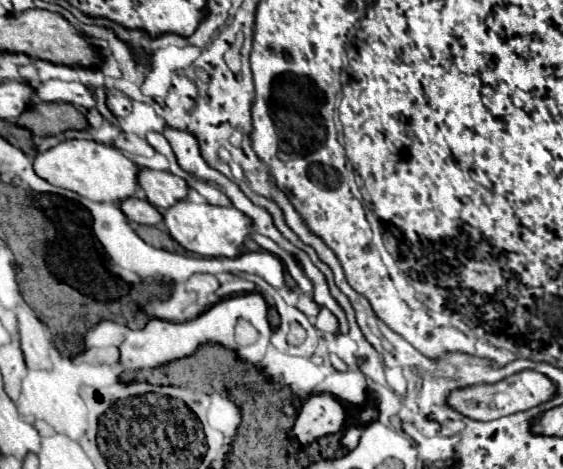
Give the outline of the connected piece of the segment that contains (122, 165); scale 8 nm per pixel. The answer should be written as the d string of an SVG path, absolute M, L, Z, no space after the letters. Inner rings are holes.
M63 140L45 152L37 152L37 156L33 158L33 168L35 174L47 180L49 184L77 192L79 196L95 202L115 204L125 198L131 198L139 190L139 168L117 148L107 148L93 140Z

